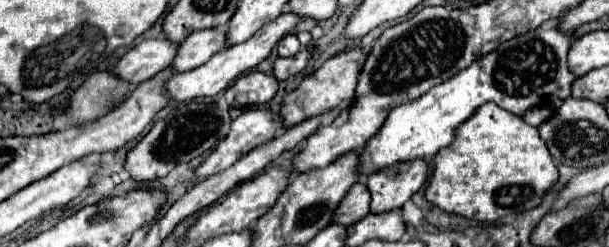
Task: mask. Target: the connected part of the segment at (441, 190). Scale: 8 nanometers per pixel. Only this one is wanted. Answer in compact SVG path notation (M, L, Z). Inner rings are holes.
M488 102L456 130L454 142L438 152L426 198L444 212L492 224L510 214L536 208L556 182L558 168L538 128L526 124L522 116Z

